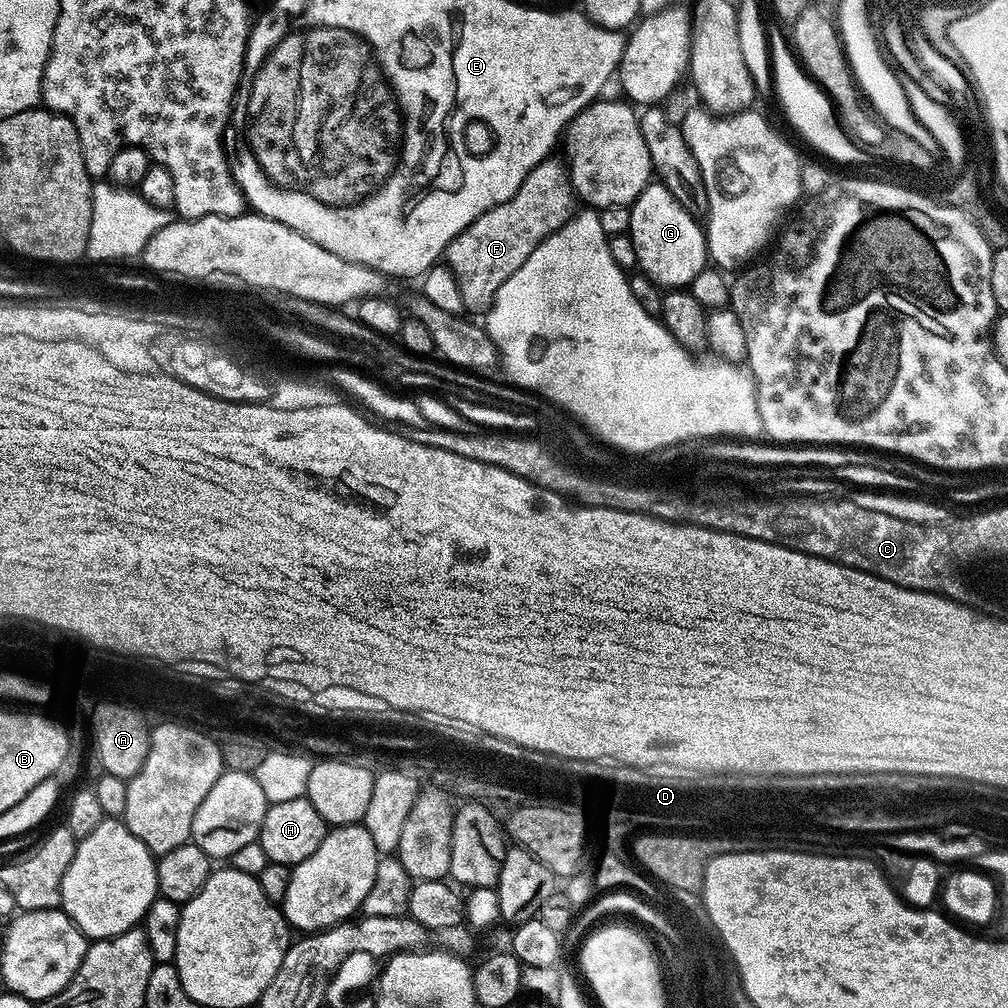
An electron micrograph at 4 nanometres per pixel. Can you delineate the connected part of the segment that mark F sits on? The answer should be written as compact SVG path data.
M549 158L526 174L522 186L518 186L509 200L486 210L486 214L470 222L462 234L452 239L448 244L447 259L468 260L466 308L469 313L487 313L498 294L498 286L502 286L502 282L534 254L545 238L557 232L573 216L572 200L574 193L568 170L561 161L559 164L556 158Z

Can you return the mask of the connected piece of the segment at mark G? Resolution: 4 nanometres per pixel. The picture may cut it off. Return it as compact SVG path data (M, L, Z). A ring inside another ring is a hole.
M649 182L642 190L642 194L638 194L638 198L630 207L632 213L630 214L630 226L627 234L633 240L639 271L650 277L657 286L664 290L684 288L691 285L694 278L698 278L698 274L703 268L709 267L708 237L701 221L699 224L696 221L699 219L693 213L687 212L664 184Z

